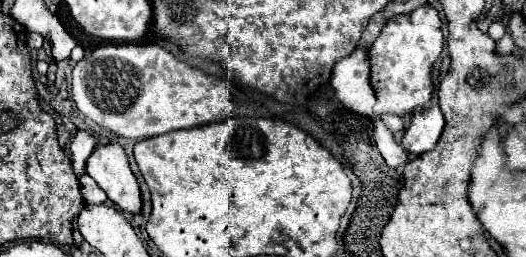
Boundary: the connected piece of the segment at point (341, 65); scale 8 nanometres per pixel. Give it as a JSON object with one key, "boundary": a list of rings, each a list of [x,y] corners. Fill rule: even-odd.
{"boundary":[[[357,48],[335,64],[329,84],[345,108],[361,116],[373,114],[375,90],[369,82],[369,60],[363,48]]]}

